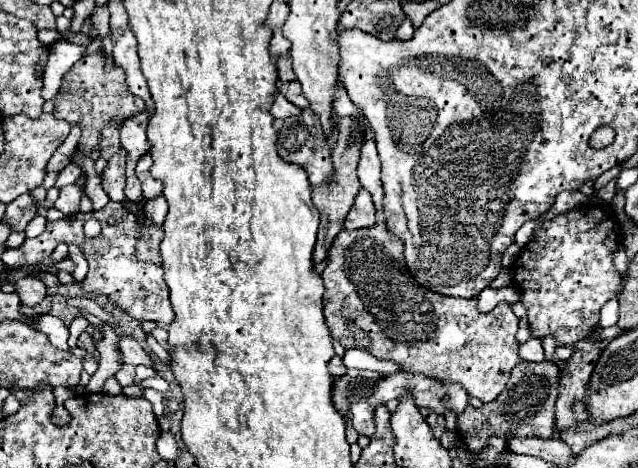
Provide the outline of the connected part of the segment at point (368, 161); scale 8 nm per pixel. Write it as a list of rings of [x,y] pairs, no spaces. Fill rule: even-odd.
[[[368,139],[362,147],[360,165],[358,165],[358,177],[364,189],[370,191],[374,205],[378,209],[378,221],[382,221],[382,181],[380,181],[380,157],[376,151],[374,139]]]

